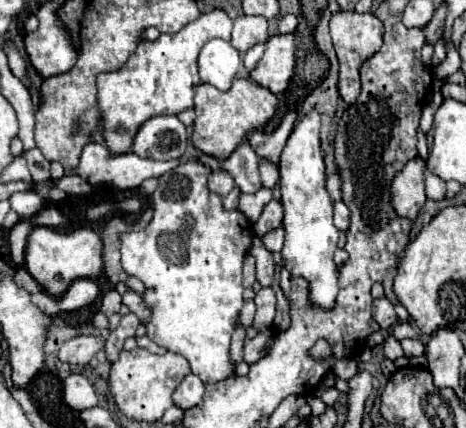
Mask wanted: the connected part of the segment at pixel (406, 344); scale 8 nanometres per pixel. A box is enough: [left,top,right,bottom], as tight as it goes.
[402,338,426,358]

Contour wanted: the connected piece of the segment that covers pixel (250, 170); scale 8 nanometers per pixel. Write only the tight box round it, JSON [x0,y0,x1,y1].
[226,140,262,194]

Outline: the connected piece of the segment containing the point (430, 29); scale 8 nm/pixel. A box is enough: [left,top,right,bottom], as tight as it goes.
[426,2,448,44]

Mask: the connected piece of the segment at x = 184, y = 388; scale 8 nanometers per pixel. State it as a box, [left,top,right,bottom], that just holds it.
[172,374,205,408]

